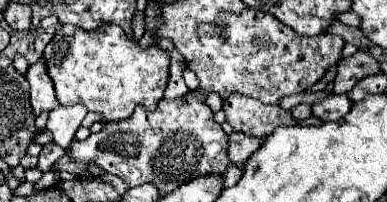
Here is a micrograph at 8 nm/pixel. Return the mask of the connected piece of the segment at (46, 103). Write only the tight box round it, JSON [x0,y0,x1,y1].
[26,59,58,117]

